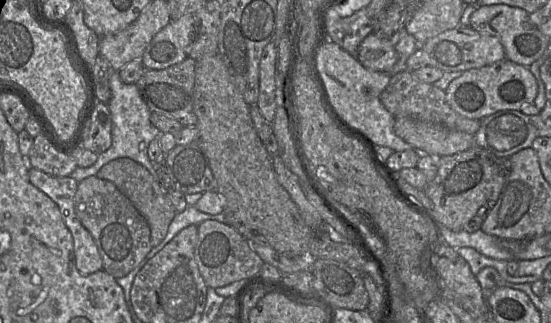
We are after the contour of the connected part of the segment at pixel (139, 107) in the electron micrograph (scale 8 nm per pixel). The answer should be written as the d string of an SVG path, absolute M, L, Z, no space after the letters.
M112 71L109 77L109 86L111 98L107 106L112 119L111 146L106 151L97 155L97 160L92 166L86 168L77 167L69 176L79 182L87 177L95 176L99 169L109 161L119 157L127 157L143 165L158 182L159 176L157 170L148 157L148 146L152 140L159 139L161 134L164 133L161 133L151 123L152 113L140 96L136 84L124 83L118 71Z

